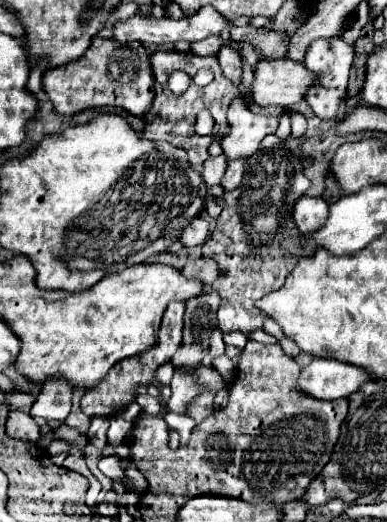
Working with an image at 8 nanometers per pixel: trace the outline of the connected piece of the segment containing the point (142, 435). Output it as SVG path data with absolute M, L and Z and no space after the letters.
M249 341L243 349L243 357L241 357L241 363L237 367L237 375L231 383L231 389L229 389L229 405L225 409L217 409L213 411L201 425L197 425L191 433L191 439L189 443L181 449L181 451L171 451L168 444L168 425L159 415L141 415L135 425L133 425L133 443L131 443L131 459L133 463L137 465L137 469L147 477L149 484L148 491L155 491L155 493L173 493L173 495L227 495L227 497L241 497L249 503L259 503L259 499L263 501L273 501L273 503L287 503L287 501L295 501L295 499L301 499L301 495L305 495L307 487L309 487L309 481L313 481L321 469L329 463L331 459L331 453L333 453L333 447L337 443L337 437L339 437L339 427L341 423L345 421L347 417L347 399L337 399L337 401L321 401L321 399L313 399L311 395L301 395L301 391L297 391L297 375L301 373L299 365L295 365L295 359L291 355L287 355L279 345L263 345L263 343L257 343L257 341Z

